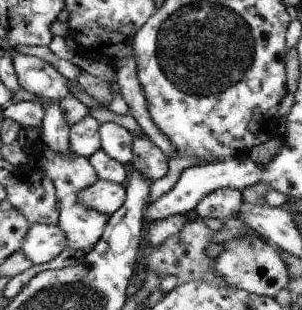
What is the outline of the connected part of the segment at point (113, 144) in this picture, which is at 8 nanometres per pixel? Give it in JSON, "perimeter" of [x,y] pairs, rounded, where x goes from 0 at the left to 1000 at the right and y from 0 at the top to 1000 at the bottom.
{"perimeter":[[[377,394],[331,400],[331,474],[368,513],[417,539],[440,516],[440,432],[414,410]]]}

